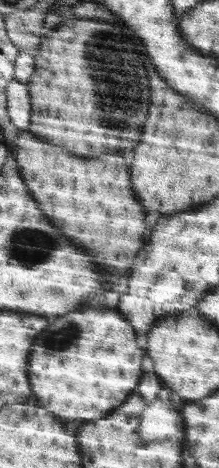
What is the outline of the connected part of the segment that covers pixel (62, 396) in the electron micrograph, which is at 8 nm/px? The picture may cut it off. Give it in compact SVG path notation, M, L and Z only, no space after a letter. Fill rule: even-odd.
M87 309L53 319L47 333L39 336L34 345L30 361L30 382L33 385L38 403L45 406L62 421L87 423L109 417L121 407L131 393L139 387L143 379L143 357L147 355L139 343L146 343L140 333L135 331L131 321L127 321L119 311L113 309Z

